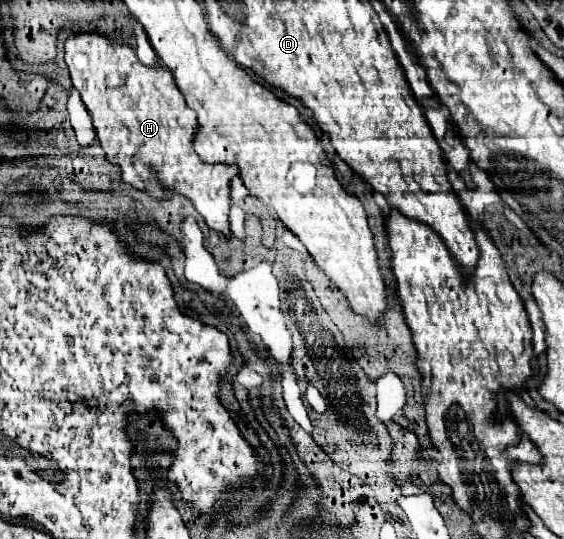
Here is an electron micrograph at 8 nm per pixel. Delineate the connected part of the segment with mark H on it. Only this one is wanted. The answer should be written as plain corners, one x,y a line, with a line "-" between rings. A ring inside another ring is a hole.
72,31
70,37
64,43
66,51
66,65
70,69
72,85
80,93
92,123
96,137
106,153
106,159
110,163
116,163
122,167
122,179
136,189
146,189
146,167
166,181
170,189
176,193
186,195
192,199
196,211
204,217
206,225
214,231
224,233
230,237
230,223
228,223
228,209
230,209
230,179
238,173
238,167
232,163
214,163
208,165
198,159
198,155
192,149
192,135
194,127
198,125
194,111
190,111
182,99
182,93
178,87
174,87
174,79
170,75
170,69
162,63
158,65
144,65
138,57
134,47
130,45
116,45
112,37
98,33
98,31

